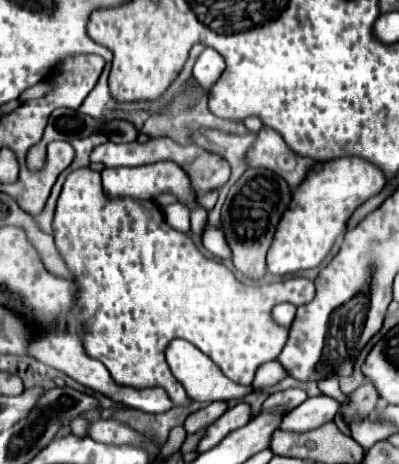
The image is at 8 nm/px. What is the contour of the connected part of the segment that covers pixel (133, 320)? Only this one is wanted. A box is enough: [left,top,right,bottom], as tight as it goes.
[53,167,315,407]

